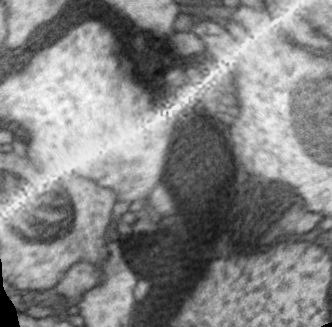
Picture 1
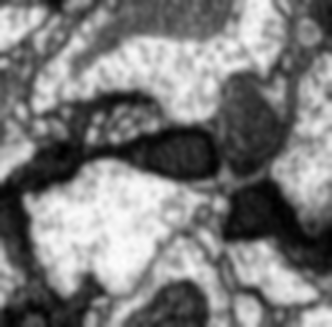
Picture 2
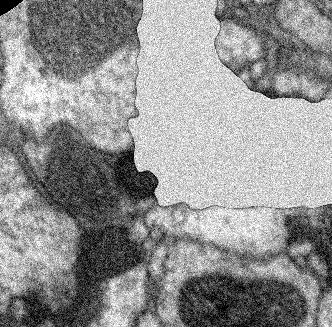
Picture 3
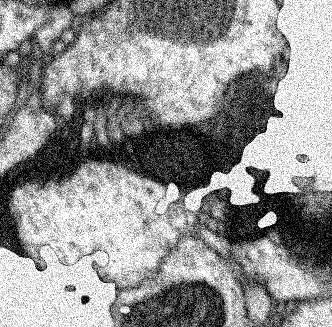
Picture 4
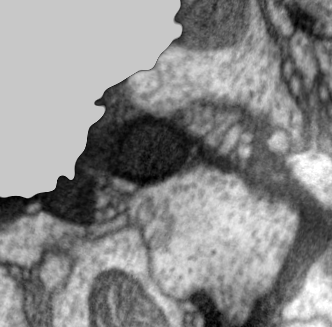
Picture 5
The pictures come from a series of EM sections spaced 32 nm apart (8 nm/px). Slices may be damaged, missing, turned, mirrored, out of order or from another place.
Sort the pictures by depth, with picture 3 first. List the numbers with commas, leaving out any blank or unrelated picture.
3, 2, 4, 5, 1

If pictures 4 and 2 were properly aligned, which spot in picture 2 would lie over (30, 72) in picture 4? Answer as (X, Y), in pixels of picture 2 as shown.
(21, 76)

